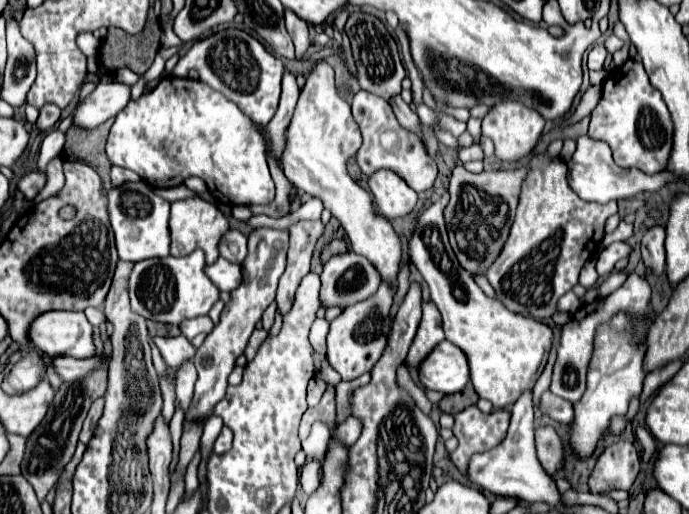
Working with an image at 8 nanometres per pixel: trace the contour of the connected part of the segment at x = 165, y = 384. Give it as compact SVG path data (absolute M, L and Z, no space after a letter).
M168 371L168 377L160 381L160 387L162 387L162 397L164 397L164 409L162 409L162 419L166 423L170 423L172 415L174 415L174 385L172 385L172 371Z

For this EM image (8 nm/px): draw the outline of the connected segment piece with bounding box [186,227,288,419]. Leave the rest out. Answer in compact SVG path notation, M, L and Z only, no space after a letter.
M256 227L248 235L248 257L242 263L242 283L238 289L230 291L230 301L224 305L218 325L210 335L206 335L202 347L196 351L194 365L198 371L198 381L196 381L190 413L186 415L186 419L208 417L214 405L226 393L228 375L236 365L236 357L244 353L256 321L260 321L266 307L274 301L278 279L286 267L286 251L288 251L288 229Z

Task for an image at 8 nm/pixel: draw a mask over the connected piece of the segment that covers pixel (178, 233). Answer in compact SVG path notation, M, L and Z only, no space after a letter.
M190 197L190 199L172 203L168 227L170 227L170 255L182 257L182 255L188 255L190 251L194 251L196 247L200 247L206 255L206 265L210 265L218 259L218 243L220 243L224 231L228 231L230 223L228 223L228 217L224 217L214 203L210 203L202 197Z

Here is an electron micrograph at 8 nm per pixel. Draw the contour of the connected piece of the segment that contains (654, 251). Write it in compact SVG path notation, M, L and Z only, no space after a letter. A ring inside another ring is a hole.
M660 225L650 227L642 237L642 261L646 263L646 267L654 269L654 275L660 275L664 271L664 263L666 263L664 237L666 233L664 227Z

